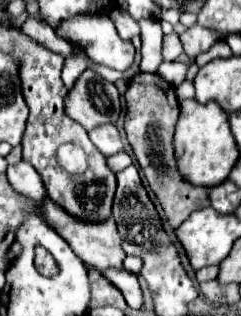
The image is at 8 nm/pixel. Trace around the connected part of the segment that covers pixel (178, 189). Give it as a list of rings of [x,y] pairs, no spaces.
[[[137,74],[129,82],[129,90],[125,94],[127,102],[127,114],[125,114],[125,134],[133,148],[133,154],[137,156],[137,162],[155,192],[159,204],[163,206],[163,212],[171,224],[171,228],[179,228],[181,220],[185,220],[191,212],[207,208],[209,206],[209,194],[207,188],[191,186],[187,184],[175,164],[175,152],[173,152],[173,132],[179,118],[179,102],[175,96],[175,86],[163,80],[159,74]]]

